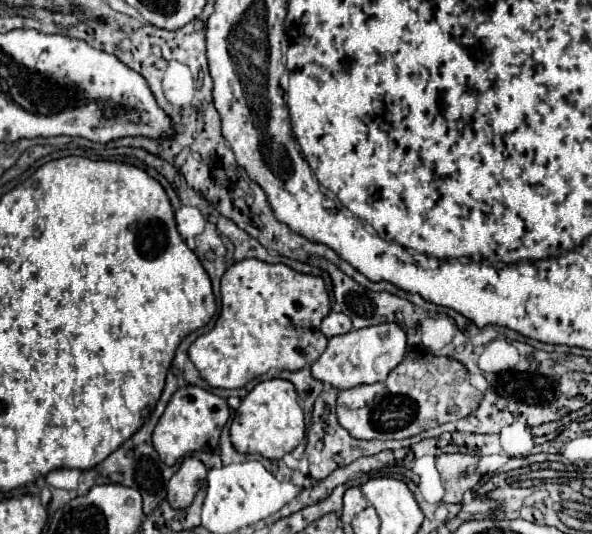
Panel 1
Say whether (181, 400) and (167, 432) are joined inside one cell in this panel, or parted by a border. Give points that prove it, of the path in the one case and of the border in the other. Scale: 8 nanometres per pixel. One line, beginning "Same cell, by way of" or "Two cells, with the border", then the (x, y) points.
Same cell, by way of (168, 415)

